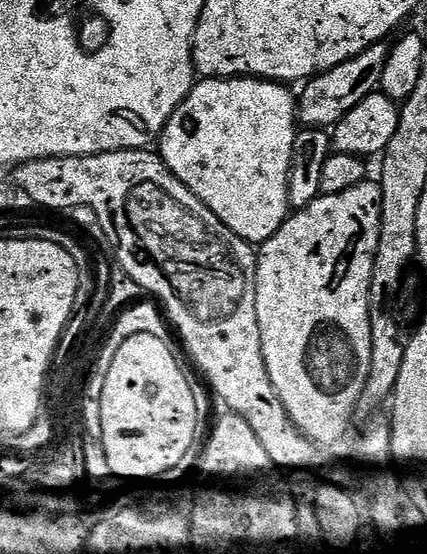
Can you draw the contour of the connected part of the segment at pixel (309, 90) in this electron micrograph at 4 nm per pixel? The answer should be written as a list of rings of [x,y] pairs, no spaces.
[[[371,44],[364,52],[334,66],[328,72],[319,73],[303,85],[298,92],[298,120],[304,126],[335,126],[347,112],[354,110],[362,98],[377,91],[382,78],[382,66],[386,66],[389,45]]]

